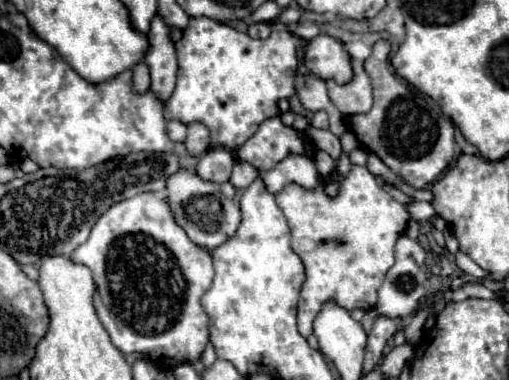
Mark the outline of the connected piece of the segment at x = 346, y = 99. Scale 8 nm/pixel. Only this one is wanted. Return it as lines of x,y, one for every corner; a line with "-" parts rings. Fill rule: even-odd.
351,60
355,66
355,78
351,84
337,86
335,82
327,82
329,98
337,106
341,114
367,114
373,106
373,96
371,96
371,82
369,76
363,70
363,62

